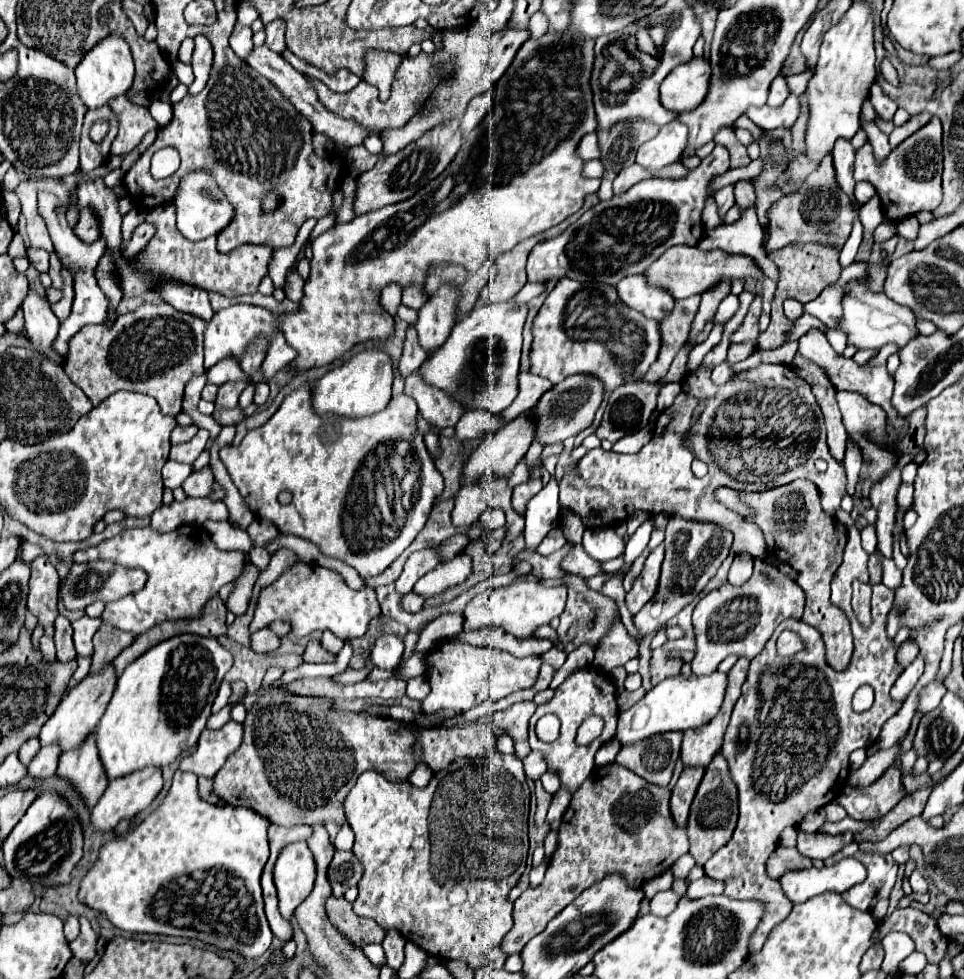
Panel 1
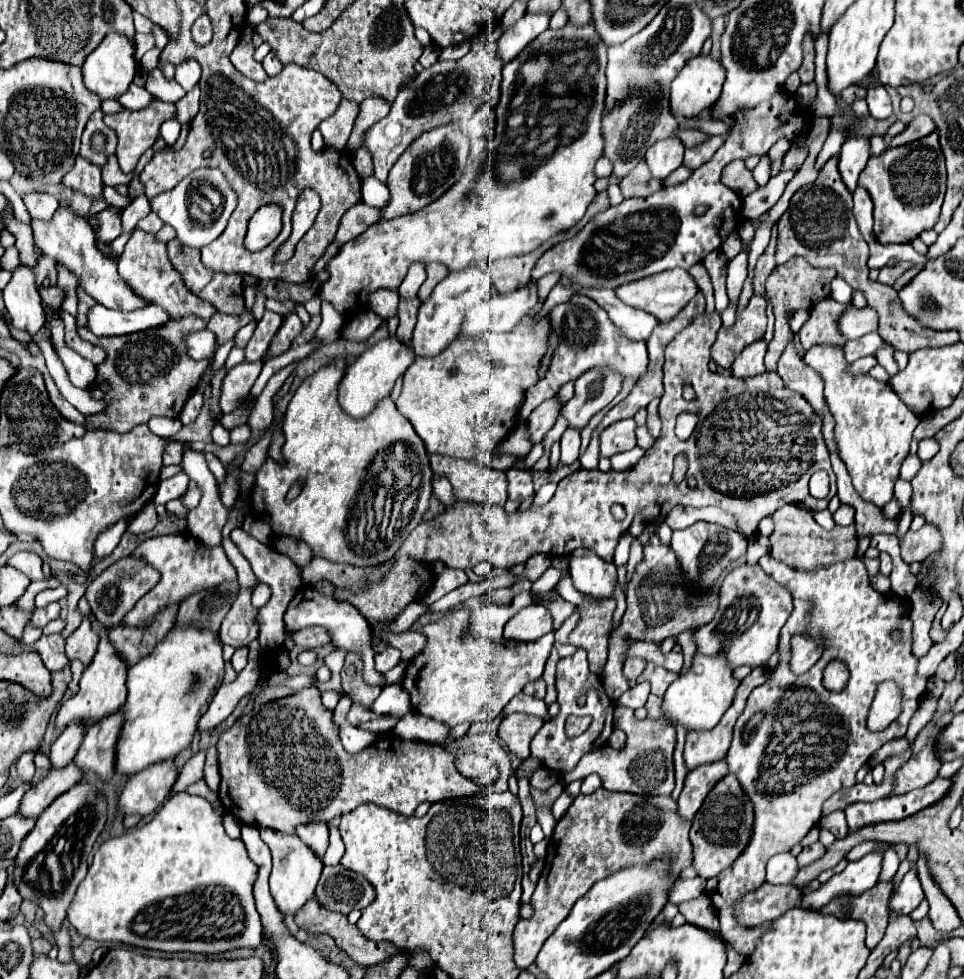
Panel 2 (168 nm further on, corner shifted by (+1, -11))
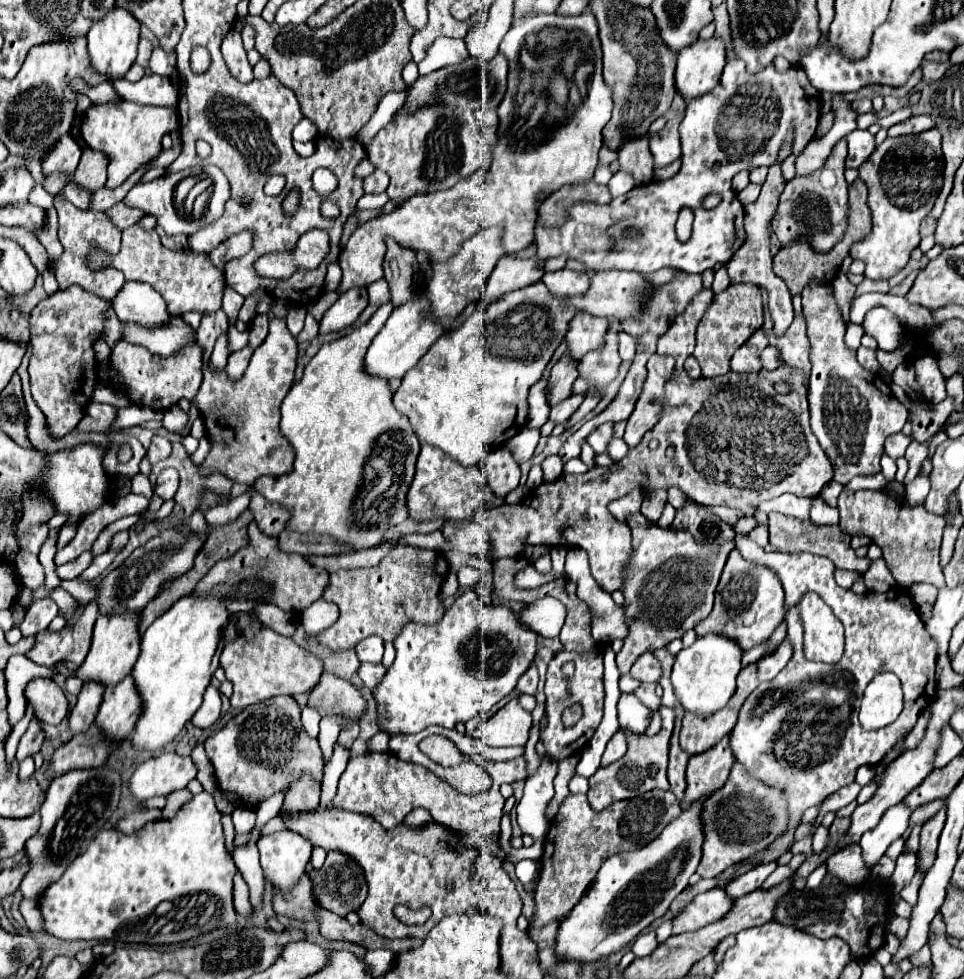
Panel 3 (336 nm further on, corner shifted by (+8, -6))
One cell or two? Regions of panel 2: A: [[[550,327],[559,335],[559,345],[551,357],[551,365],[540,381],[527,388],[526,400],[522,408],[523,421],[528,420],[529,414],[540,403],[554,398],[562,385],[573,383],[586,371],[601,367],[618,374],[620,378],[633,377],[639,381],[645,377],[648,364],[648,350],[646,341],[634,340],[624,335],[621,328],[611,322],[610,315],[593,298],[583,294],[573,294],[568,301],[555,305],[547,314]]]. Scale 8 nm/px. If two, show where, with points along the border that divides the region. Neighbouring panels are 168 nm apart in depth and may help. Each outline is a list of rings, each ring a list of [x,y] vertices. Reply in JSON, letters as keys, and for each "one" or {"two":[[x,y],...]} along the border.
{"A":"one"}

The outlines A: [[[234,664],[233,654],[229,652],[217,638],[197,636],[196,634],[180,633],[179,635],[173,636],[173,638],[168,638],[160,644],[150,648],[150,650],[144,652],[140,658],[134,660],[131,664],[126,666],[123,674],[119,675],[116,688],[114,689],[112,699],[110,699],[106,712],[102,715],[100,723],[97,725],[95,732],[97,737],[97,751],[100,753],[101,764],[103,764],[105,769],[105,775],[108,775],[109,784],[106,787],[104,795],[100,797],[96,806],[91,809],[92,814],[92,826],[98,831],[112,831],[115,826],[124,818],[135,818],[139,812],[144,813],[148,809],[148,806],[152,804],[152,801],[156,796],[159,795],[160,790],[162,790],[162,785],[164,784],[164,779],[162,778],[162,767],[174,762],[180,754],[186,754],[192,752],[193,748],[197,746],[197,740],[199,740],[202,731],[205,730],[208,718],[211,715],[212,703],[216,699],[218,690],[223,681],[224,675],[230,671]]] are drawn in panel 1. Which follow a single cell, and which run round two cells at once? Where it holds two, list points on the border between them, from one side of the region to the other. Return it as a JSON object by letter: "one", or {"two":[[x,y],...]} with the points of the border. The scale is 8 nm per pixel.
{"A":{"two":[[160,769],[156,766],[147,766],[130,774],[109,780]]}}

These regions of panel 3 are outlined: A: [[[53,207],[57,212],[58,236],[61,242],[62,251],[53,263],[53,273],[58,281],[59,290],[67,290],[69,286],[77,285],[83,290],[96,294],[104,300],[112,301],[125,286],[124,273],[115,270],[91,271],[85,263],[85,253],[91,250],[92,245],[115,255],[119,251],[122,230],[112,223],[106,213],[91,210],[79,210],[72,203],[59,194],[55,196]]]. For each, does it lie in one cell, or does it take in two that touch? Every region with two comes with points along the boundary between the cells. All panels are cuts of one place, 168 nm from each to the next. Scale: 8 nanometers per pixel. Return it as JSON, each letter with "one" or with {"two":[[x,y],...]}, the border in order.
{"A":"one"}

